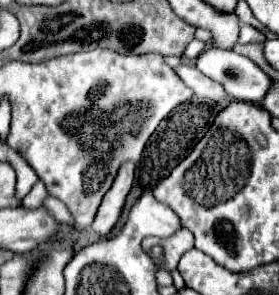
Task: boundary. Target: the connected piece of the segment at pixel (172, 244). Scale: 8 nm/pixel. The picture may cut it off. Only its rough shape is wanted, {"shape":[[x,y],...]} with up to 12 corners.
{"shape":[[179,228],[169,238],[151,238],[165,252],[165,268],[175,270],[193,248],[193,234]]}

